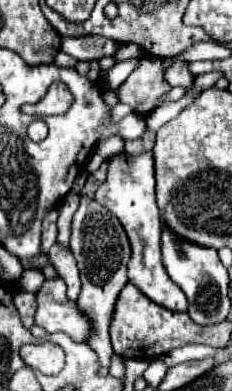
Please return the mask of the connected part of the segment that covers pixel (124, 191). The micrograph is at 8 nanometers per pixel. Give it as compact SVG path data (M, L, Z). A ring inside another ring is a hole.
M127 152L117 154L109 160L109 174L107 180L99 186L95 200L111 214L119 218L123 224L127 238L131 242L131 260L129 260L129 282L135 284L147 298L151 298L155 304L165 306L175 312L187 312L187 300L183 290L167 278L163 264L161 264L161 248L159 248L159 236L161 236L161 214L155 200L155 178L153 178L153 152L145 152L139 156L131 156Z

